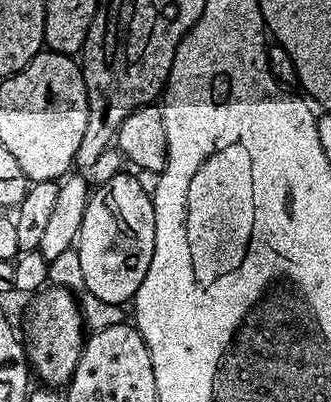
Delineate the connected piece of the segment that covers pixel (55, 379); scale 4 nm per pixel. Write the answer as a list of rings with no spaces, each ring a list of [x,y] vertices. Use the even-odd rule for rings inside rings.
[[[49,286],[32,297],[29,309],[25,312],[25,332],[23,328],[23,343],[25,355],[29,357],[29,366],[34,377],[37,376],[42,385],[65,386],[75,374],[75,366],[79,366],[79,358],[83,347],[82,305],[78,297],[68,288]]]

